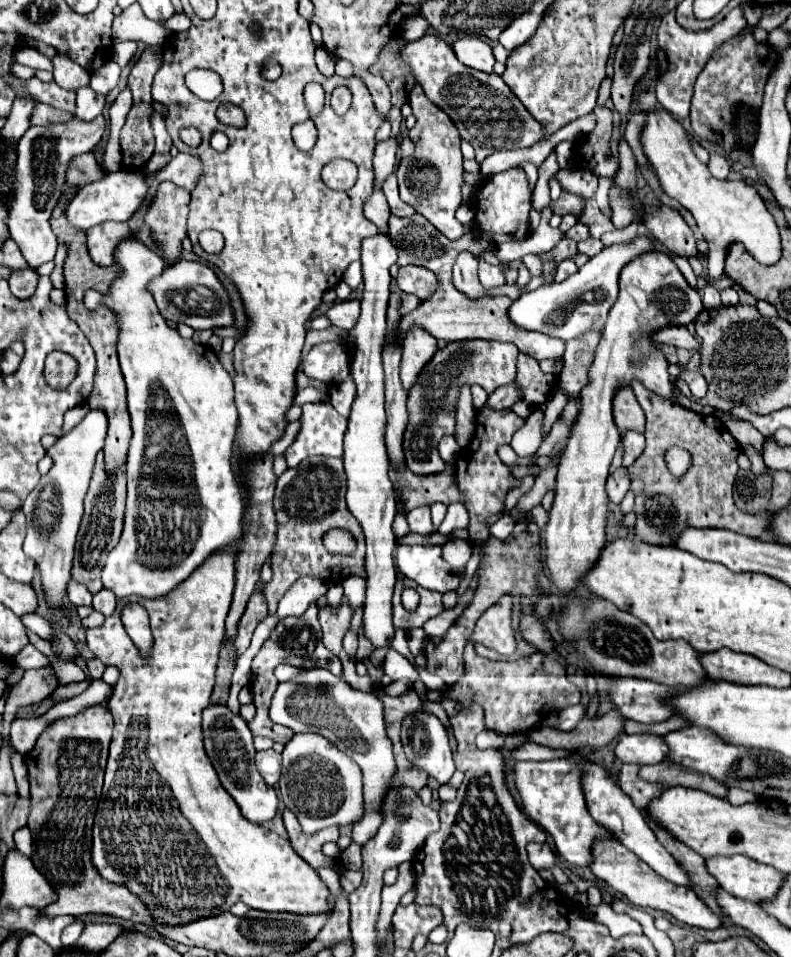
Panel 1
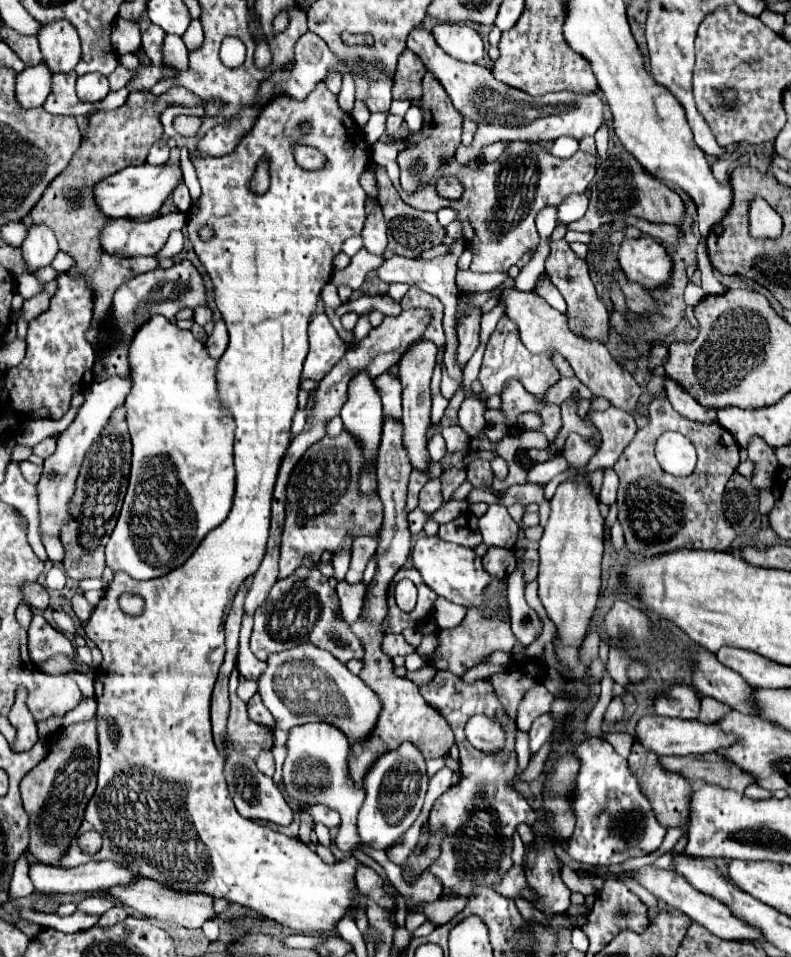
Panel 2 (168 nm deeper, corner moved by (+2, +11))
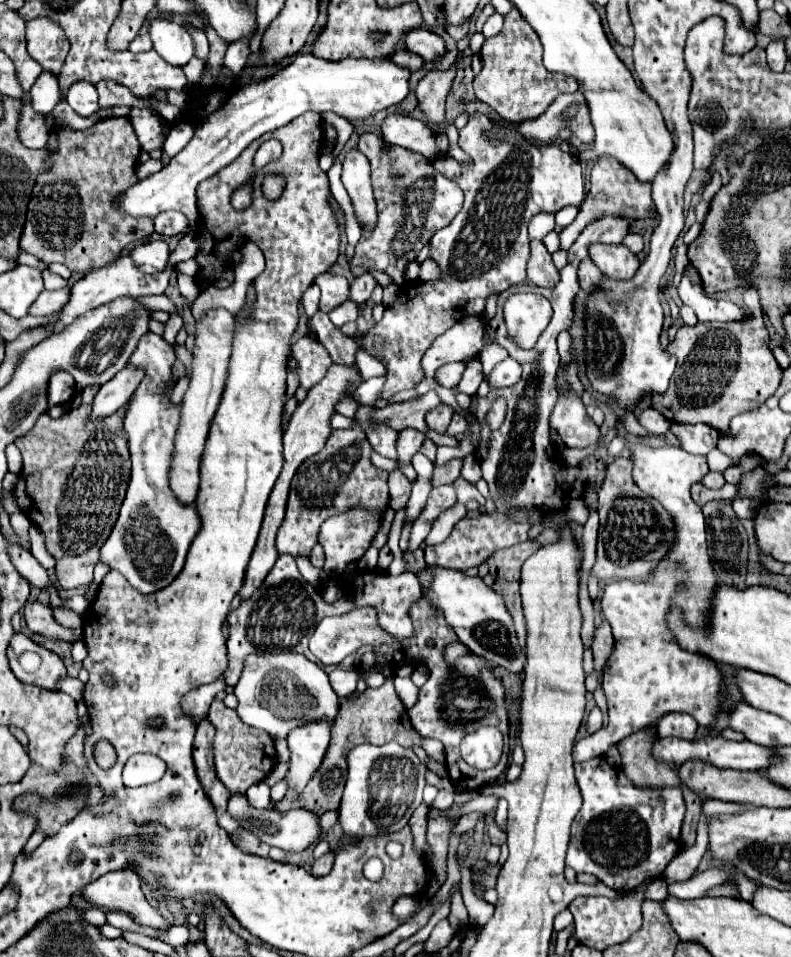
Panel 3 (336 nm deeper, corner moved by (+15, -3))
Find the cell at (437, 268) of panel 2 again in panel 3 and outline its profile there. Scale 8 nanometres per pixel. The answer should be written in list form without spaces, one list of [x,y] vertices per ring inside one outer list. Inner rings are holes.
[[[363,274],[359,278],[353,280],[351,284],[351,300],[357,302],[357,304],[365,304],[373,292],[373,288],[377,286],[377,280],[371,276],[371,274]]]

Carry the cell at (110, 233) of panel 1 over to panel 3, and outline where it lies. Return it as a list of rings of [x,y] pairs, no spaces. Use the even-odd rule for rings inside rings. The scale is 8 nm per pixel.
[[[151,240],[145,244],[139,244],[131,250],[131,260],[135,262],[139,272],[161,272],[169,260],[167,256],[167,242],[165,240]]]

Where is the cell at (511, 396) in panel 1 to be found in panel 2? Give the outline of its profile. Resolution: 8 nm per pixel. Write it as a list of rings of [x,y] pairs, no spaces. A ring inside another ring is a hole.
[[[468,396],[468,398],[462,402],[458,424],[460,424],[460,428],[462,428],[470,438],[478,436],[478,434],[486,428],[484,412],[486,412],[486,404],[484,404],[482,400],[476,400],[476,398]]]

